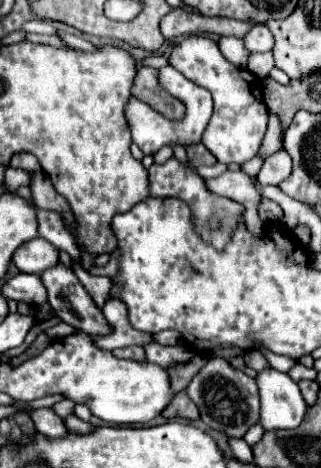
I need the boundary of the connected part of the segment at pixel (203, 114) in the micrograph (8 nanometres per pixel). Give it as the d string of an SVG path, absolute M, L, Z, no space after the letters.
M168 67L158 69L158 81L160 81L160 87L164 91L168 91L172 97L180 99L186 105L186 117L184 117L184 121L168 121L162 115L158 115L154 109L144 105L144 101L130 97L128 103L126 103L126 121L128 121L128 127L132 131L132 141L144 153L156 153L162 145L170 145L170 143L180 143L180 145L198 143L200 137L202 137L202 131L206 129L210 115L212 115L212 95L210 95L210 91L192 83L182 73L178 73L174 67L172 69L168 69Z

